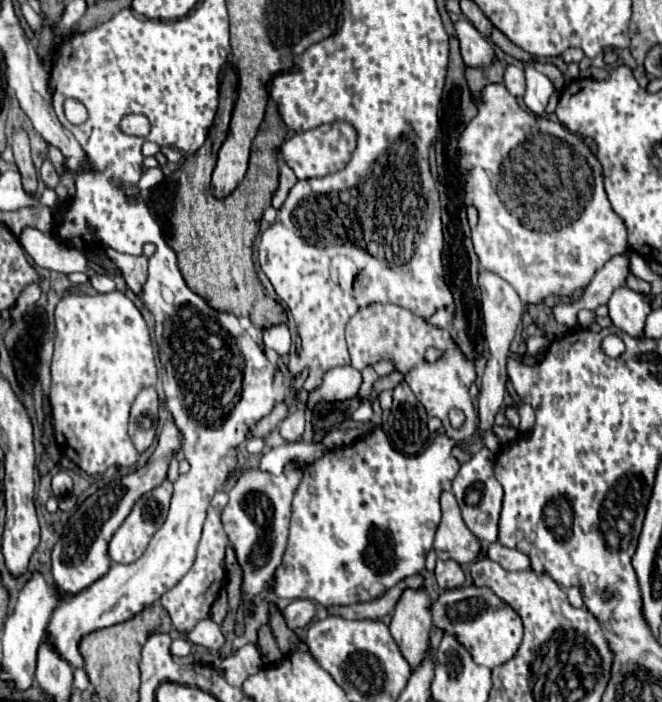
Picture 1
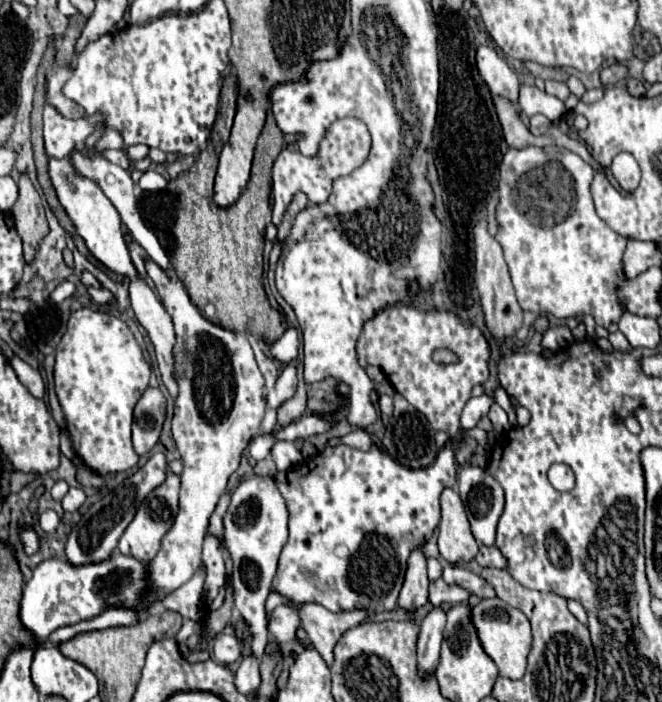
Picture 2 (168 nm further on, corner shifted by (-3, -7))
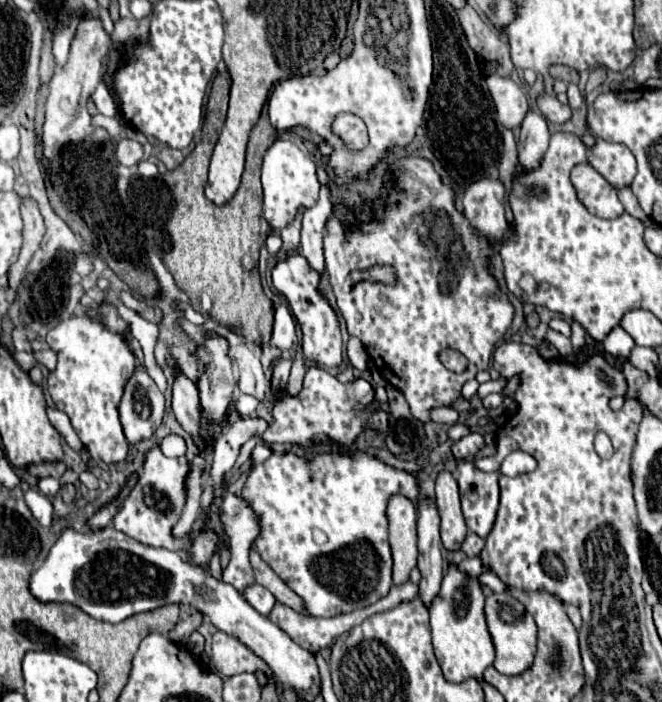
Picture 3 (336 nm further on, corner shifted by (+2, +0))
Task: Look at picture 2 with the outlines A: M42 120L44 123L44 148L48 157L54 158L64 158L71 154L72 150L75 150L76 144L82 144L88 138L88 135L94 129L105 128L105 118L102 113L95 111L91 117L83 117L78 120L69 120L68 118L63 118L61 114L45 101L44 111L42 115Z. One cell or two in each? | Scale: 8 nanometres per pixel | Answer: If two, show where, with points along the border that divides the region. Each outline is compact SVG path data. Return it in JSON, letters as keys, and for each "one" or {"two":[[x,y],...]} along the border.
{"A":"one"}

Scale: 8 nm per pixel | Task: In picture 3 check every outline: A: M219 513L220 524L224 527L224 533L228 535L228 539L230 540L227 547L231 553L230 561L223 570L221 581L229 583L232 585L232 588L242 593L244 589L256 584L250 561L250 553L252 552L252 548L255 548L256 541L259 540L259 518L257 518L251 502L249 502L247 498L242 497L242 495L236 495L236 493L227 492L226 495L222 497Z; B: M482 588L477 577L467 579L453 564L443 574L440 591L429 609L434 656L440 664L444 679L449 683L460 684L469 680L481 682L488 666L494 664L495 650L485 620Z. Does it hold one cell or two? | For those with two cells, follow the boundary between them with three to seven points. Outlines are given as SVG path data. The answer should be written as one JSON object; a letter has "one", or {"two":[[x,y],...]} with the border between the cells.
{"A":"one","B":"one"}

